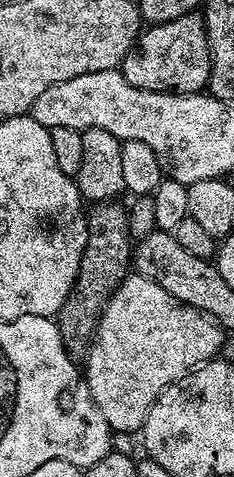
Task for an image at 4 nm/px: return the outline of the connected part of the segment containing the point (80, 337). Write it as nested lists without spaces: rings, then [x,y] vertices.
[[[110,201],[107,203],[96,204],[88,212],[87,222],[89,225],[89,236],[87,237],[87,245],[85,252],[81,258],[81,268],[77,274],[75,285],[71,289],[71,293],[67,297],[67,301],[63,301],[61,310],[55,316],[55,322],[59,333],[63,337],[63,345],[67,349],[67,353],[71,356],[74,363],[84,364],[89,348],[93,341],[93,336],[97,333],[97,322],[101,320],[103,309],[107,305],[107,301],[113,295],[113,291],[124,281],[125,276],[131,271],[131,236],[129,234],[129,212],[124,206],[120,207],[120,202]]]

